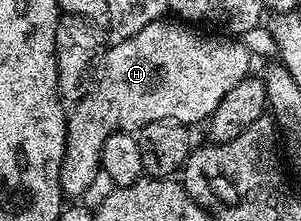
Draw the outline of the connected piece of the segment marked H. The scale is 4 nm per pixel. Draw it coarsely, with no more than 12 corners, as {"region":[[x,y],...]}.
{"region":[[163,17],[101,56],[60,165],[80,197],[114,131],[209,120],[251,74],[234,37]]}

